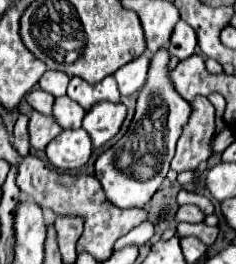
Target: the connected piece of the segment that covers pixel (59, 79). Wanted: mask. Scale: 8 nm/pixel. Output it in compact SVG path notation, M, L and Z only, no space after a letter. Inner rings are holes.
M45 71L43 77L39 79L39 87L47 93L51 93L53 97L61 97L67 91L67 83L69 83L69 75L61 73L61 71Z

